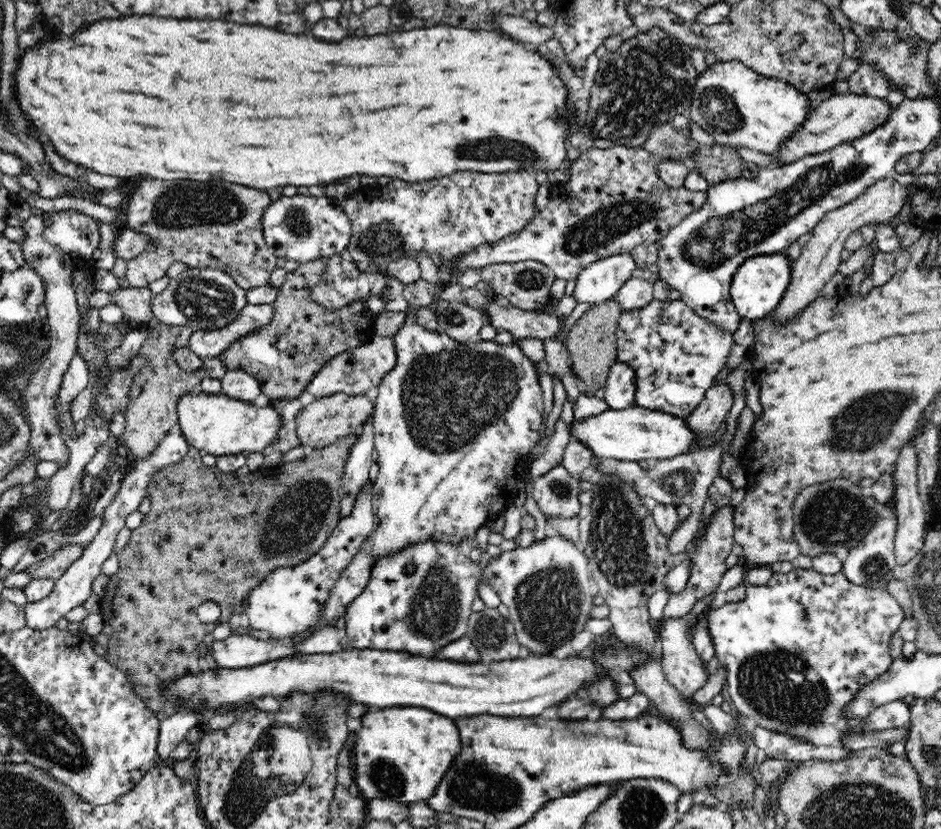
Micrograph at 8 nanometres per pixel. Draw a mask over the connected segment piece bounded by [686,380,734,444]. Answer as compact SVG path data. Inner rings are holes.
M725 380L708 388L704 399L699 408L687 416L686 420L692 429L702 433L702 440L708 440L710 444L711 436L716 434L716 428L728 418L728 412L734 404L734 394Z

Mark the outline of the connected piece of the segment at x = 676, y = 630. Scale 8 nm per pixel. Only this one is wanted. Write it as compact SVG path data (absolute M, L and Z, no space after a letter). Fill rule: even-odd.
M712 598L700 599L696 602L694 608L684 617L676 619L666 619L664 617L662 620L655 622L657 624L657 634L659 634L658 643L662 648L661 670L664 672L668 683L672 684L672 687L676 688L676 691L688 701L692 701L695 692L700 691L709 680L706 661L696 652L693 640L688 638L688 633L695 628L694 620L702 617L707 611L711 610L711 601Z

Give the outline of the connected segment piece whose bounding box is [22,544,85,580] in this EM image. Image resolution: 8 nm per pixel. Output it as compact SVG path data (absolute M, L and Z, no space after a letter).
M73 544L57 549L50 557L37 561L22 572L30 573L32 579L58 580L74 562L82 556L82 544Z

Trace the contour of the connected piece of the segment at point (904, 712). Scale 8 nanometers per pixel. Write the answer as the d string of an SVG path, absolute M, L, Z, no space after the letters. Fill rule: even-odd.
M896 699L875 708L866 716L866 724L870 725L870 730L880 731L904 726L909 722L910 707L903 699Z

